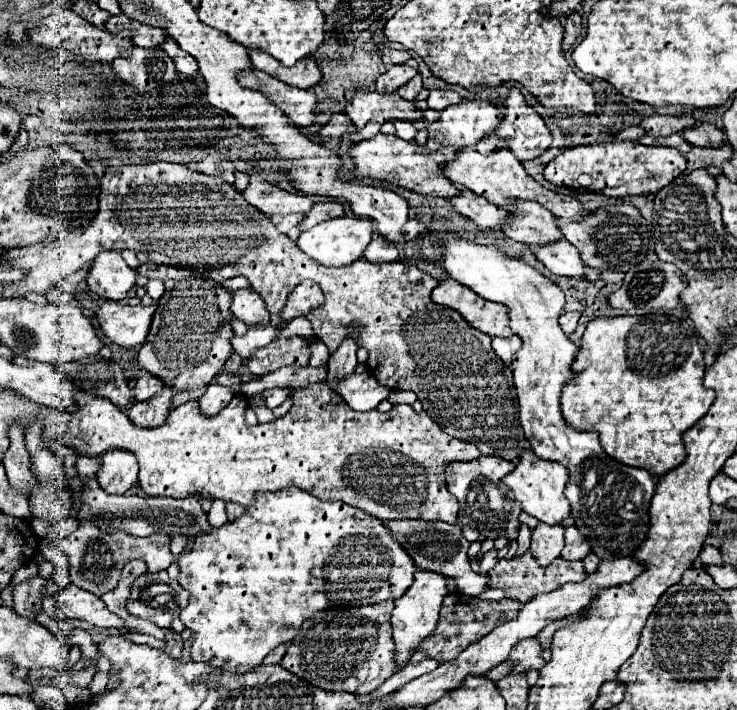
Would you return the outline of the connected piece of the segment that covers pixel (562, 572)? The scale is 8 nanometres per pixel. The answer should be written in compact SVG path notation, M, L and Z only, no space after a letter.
M526 551L522 555L522 559L500 559L496 563L496 567L488 573L490 576L490 588L501 588L505 591L505 598L518 599L520 603L526 603L530 597L538 595L538 593L546 593L546 591L554 591L556 587L564 585L564 583L576 583L582 579L582 575L586 575L582 561L576 563L568 563L564 559L556 559L550 567L540 569L540 565L536 563L536 559L532 559L530 551Z

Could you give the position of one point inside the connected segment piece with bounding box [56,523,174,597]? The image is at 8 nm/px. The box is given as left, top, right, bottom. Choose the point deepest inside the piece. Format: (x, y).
(96, 558)

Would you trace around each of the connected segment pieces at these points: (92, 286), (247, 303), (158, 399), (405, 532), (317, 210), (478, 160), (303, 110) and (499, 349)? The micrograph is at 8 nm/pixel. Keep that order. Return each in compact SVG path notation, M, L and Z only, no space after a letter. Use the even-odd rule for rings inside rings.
M102 251L88 271L88 289L108 301L128 297L134 283L136 271L126 265L118 251Z
M238 289L232 293L232 313L246 325L266 325L270 321L270 313L264 307L264 301L252 289Z
M164 387L160 395L148 399L148 401L142 401L142 403L134 403L126 411L126 415L138 427L146 427L146 429L160 427L170 413L170 399L172 397L174 397L174 391L170 387Z
M414 519L382 521L382 525L406 549L406 553L412 557L412 561L418 569L440 573L446 579L454 579L458 591L464 593L464 595L474 595L476 597L482 591L486 591L488 575L480 575L480 573L474 573L470 569L470 561L468 561L468 555L466 555L470 543L462 537L458 525L450 525L450 523L444 523L444 521L432 521L430 523L430 521L414 521Z
M314 203L314 207L304 215L300 227L310 229L322 221L328 221L328 219L334 219L340 215L344 215L344 209L340 203Z
M460 149L454 157L454 161L450 161L446 167L444 167L444 173L446 177L462 187L462 189L468 189L480 197L484 197L486 201L498 205L498 207L504 207L508 211L516 211L514 209L514 201L516 199L524 199L524 201L536 201L540 203L542 207L546 207L552 215L556 217L564 217L568 221L582 221L584 219L584 207L580 201L576 201L574 197L570 195L558 195L550 189L544 189L540 183L536 183L522 167L522 163L514 157L512 151L506 151L506 149L500 149L500 151L494 151L492 155L480 155L478 151L474 149Z
M244 71L244 75L240 75L240 83L264 91L264 95L268 95L294 121L294 125L310 127L316 123L314 113L318 99L314 91L300 91L296 87L288 87L286 83L280 83L278 79L272 79L262 71Z
M512 335L512 337L508 337L508 339L502 339L502 337L494 337L492 339L492 349L494 349L494 353L506 363L506 365L510 365L512 363L512 355L520 349L520 337L518 335Z

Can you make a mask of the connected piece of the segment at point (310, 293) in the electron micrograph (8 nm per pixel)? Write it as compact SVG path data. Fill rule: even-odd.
M300 281L296 285L296 289L292 291L292 295L288 297L288 303L282 307L282 321L284 323L280 327L284 327L288 323L288 319L306 317L308 309L314 309L320 305L324 305L324 295L322 295L320 287L314 281ZM296 309L304 309L304 313L296 311Z

